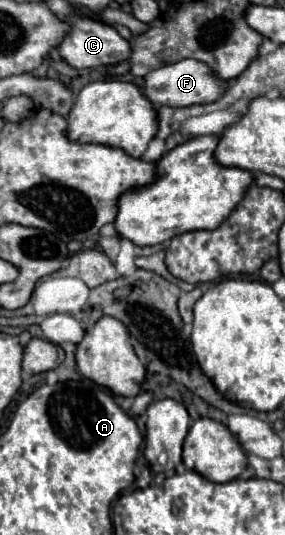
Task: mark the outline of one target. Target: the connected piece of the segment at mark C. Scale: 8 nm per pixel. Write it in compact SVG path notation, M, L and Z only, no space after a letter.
M74 16L70 20L70 34L62 40L62 44L58 46L58 50L62 52L64 60L74 66L74 68L96 68L96 66L108 66L108 64L118 64L130 58L132 48L130 42L126 38L122 38L112 26L104 24L104 22L96 22L90 18L78 18Z

